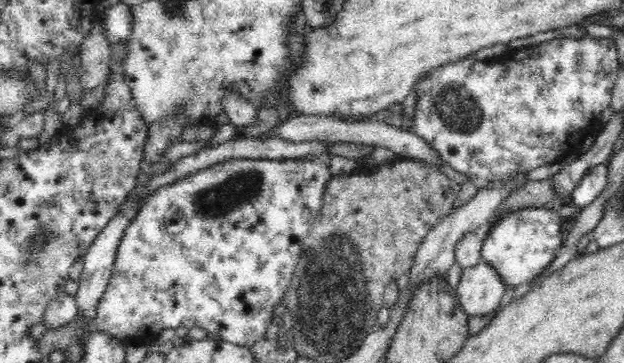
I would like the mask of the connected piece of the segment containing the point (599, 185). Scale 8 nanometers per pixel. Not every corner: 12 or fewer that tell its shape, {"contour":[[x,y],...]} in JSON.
{"contour":[[608,166],[590,167],[573,189],[573,203],[590,205],[606,188]]}

